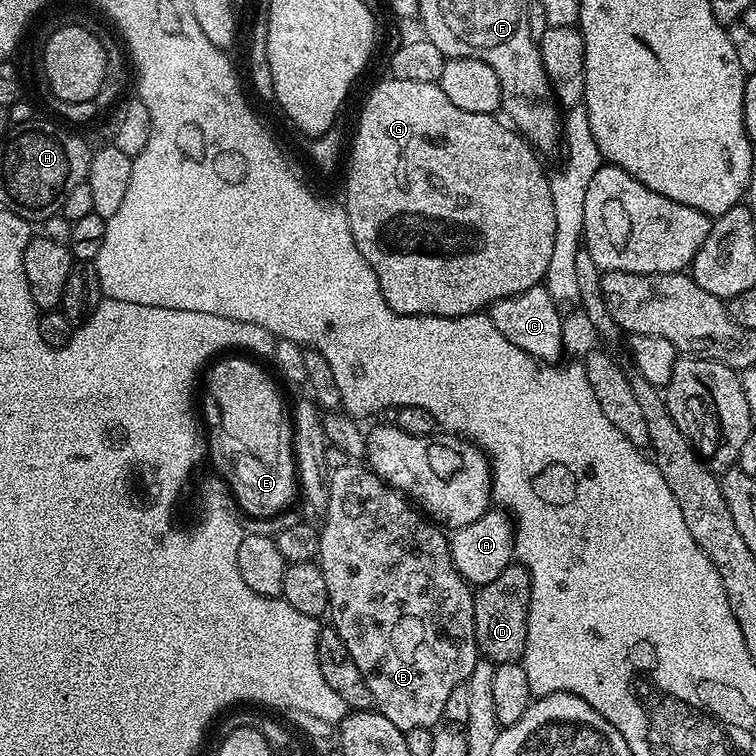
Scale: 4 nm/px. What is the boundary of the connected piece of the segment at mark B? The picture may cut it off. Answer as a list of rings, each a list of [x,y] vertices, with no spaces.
[[[349,462],[346,466],[342,466],[342,470],[331,470],[328,477],[328,505],[324,508],[322,519],[324,519],[324,525],[321,523],[318,528],[320,534],[318,563],[326,578],[328,612],[330,617],[332,616],[330,624],[336,629],[338,638],[346,642],[346,650],[350,650],[350,658],[354,658],[354,666],[362,670],[362,678],[366,678],[366,686],[370,686],[375,711],[390,718],[390,722],[394,722],[394,726],[401,728],[404,733],[415,728],[432,728],[439,725],[444,715],[446,698],[450,698],[454,686],[467,681],[478,659],[474,634],[474,602],[472,601],[474,592],[454,566],[449,537],[435,523],[425,519],[397,489],[391,488],[371,468],[360,462]]]

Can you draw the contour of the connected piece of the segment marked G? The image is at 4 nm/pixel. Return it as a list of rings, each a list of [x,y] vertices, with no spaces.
[[[387,79],[373,86],[360,112],[356,137],[352,140],[352,165],[348,168],[348,181],[344,184],[342,197],[354,242],[370,270],[374,270],[384,301],[394,312],[407,316],[470,316],[483,313],[502,298],[522,294],[522,290],[530,290],[541,283],[546,266],[550,266],[550,253],[554,251],[554,198],[550,198],[550,176],[540,165],[537,149],[515,127],[493,114],[470,114],[470,110],[458,110],[458,106],[446,98],[439,83]]]

